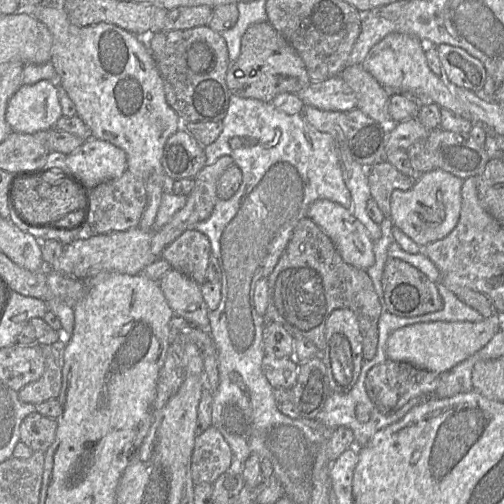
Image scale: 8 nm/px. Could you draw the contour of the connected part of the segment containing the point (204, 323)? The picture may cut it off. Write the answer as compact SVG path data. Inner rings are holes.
M175 269L167 271L158 283L174 315L210 334L210 311L203 299L201 285Z

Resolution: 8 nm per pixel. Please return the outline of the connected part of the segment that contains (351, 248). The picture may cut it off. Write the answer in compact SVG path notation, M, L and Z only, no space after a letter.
M327 200L314 201L307 213L333 241L342 259L367 271L375 263L374 241L366 227L345 207Z

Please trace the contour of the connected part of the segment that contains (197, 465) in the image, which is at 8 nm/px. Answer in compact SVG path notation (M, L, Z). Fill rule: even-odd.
M210 426L195 438L191 474L195 484L214 483L232 463L233 452L221 432Z

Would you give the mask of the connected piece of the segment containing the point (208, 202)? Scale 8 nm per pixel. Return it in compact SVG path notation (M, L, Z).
M222 156L213 165L205 166L194 178L194 188L187 197L183 208L178 210L163 227L154 230L151 251L160 256L161 252L184 231L210 217L218 200L216 184L222 173L233 165L229 156Z

